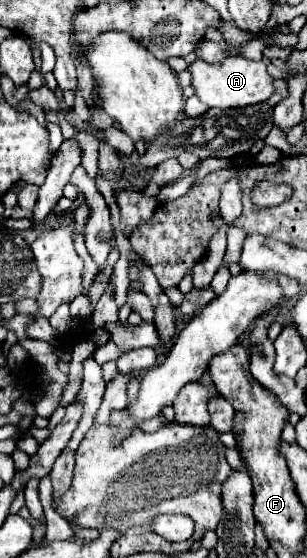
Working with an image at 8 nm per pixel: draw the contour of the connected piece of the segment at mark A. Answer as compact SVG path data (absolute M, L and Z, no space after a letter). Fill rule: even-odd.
M226 57L218 63L208 63L204 59L196 59L188 65L188 71L192 73L192 87L196 91L196 97L208 107L246 107L262 103L274 93L272 77L268 75L264 61L252 61L246 57Z

